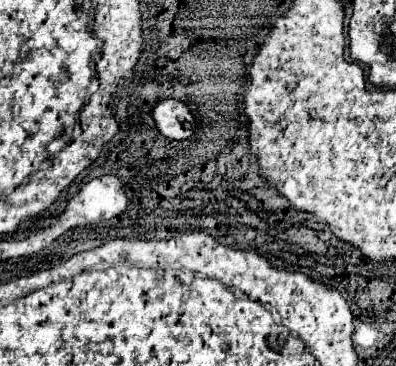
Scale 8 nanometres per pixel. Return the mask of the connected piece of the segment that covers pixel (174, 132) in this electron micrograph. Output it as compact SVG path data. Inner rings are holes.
M159 100L153 106L151 116L155 120L155 128L169 140L185 140L193 134L195 118L191 116L189 108L179 100Z

